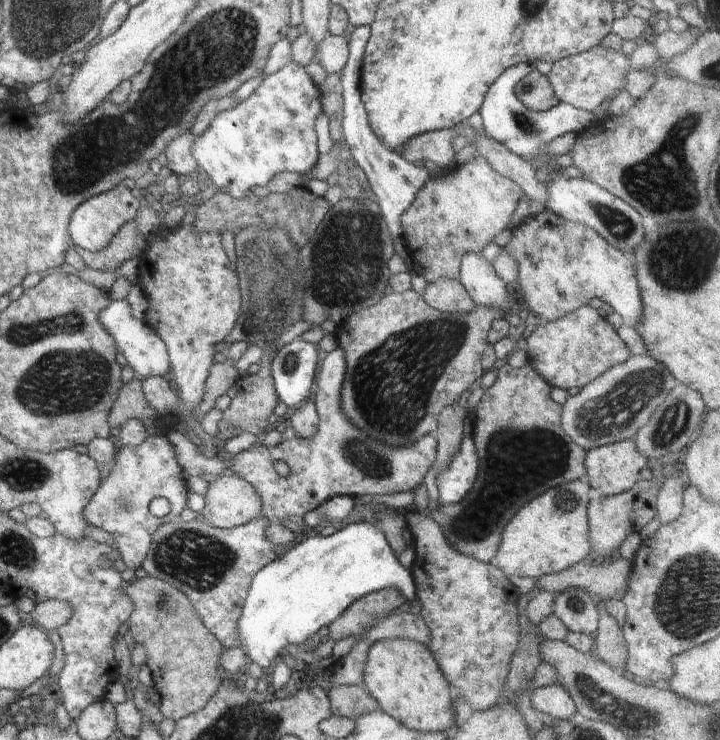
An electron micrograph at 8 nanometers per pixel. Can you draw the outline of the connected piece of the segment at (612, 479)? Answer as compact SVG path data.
M634 438L590 449L585 456L585 481L590 487L593 486L594 490L600 490L600 494L604 496L626 492L640 479L640 470L646 468L647 459L638 452Z

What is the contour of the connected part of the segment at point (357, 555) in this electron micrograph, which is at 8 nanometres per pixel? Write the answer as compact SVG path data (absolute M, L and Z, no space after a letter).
M356 521L338 530L328 537L312 536L296 544L286 554L276 557L270 564L264 565L253 577L248 589L237 628L241 646L250 663L256 662L266 672L274 660L279 661L288 651L286 646L302 646L316 636L322 626L329 626L356 599L366 594L385 589L392 585L413 602L416 599L414 581L409 569L401 566L395 558L395 552L376 523L372 526Z

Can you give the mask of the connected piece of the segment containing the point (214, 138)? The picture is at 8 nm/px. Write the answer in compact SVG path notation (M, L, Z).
M291 61L275 74L265 76L260 85L234 108L217 114L208 128L196 137L192 150L202 169L220 190L237 184L246 192L254 185L267 185L278 172L308 174L318 162L316 117L322 113L321 96L306 69Z

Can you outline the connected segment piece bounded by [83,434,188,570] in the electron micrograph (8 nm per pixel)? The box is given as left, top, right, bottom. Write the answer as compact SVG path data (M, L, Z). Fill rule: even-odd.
M148 435L148 438L140 446L118 446L116 460L112 464L108 476L104 478L104 482L98 485L94 494L90 497L83 510L83 515L88 526L98 526L112 536L113 542L121 555L122 567L134 570L142 566L154 531L165 522L177 520L182 510L186 508L188 490L186 490L182 472L183 468L175 460L173 444L166 435ZM160 496L168 499L171 510L168 515L156 517L150 514L148 506L153 498Z

